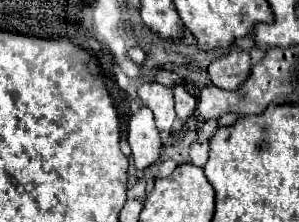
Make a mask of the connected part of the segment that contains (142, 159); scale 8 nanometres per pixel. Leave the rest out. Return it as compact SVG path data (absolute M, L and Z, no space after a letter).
M142 107L138 113L130 117L128 143L132 147L136 169L146 169L160 157L160 151L162 151L160 131L148 107Z

